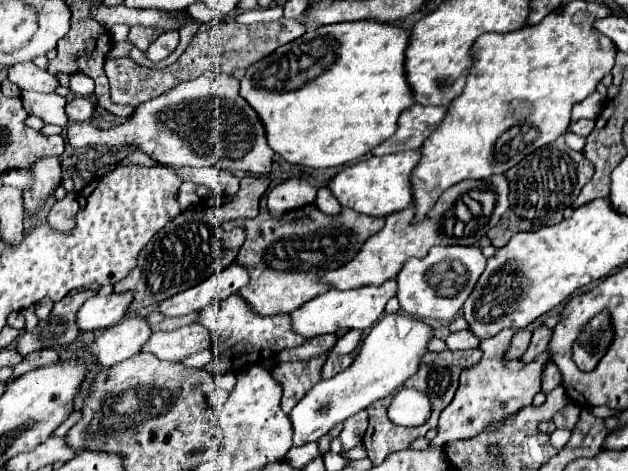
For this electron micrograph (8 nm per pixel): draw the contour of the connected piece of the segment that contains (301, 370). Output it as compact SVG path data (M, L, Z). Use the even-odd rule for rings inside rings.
M327 353L309 359L309 361L295 361L295 363L275 363L273 367L273 377L283 385L283 399L281 399L281 409L289 415L291 409L299 403L307 391L315 383L321 381L321 367L327 359Z

